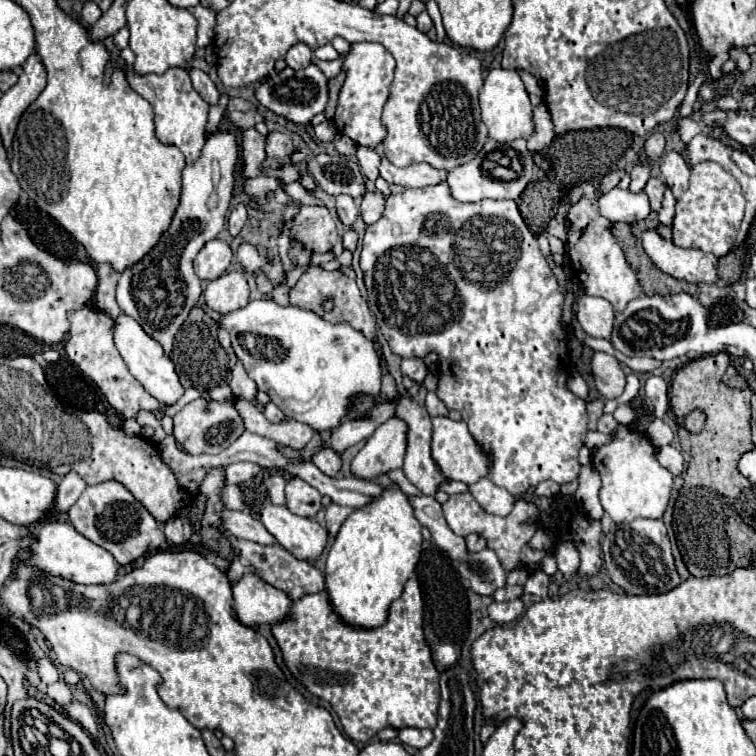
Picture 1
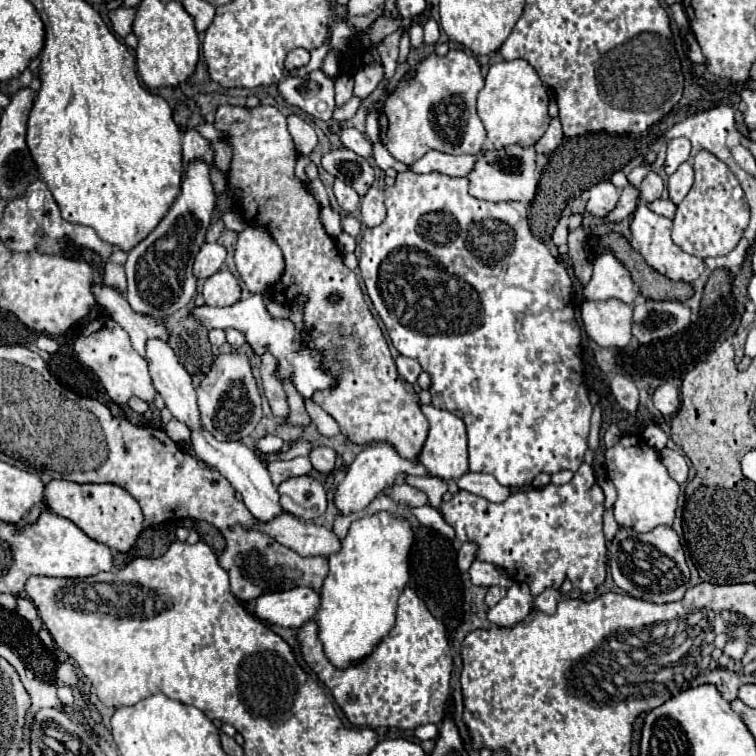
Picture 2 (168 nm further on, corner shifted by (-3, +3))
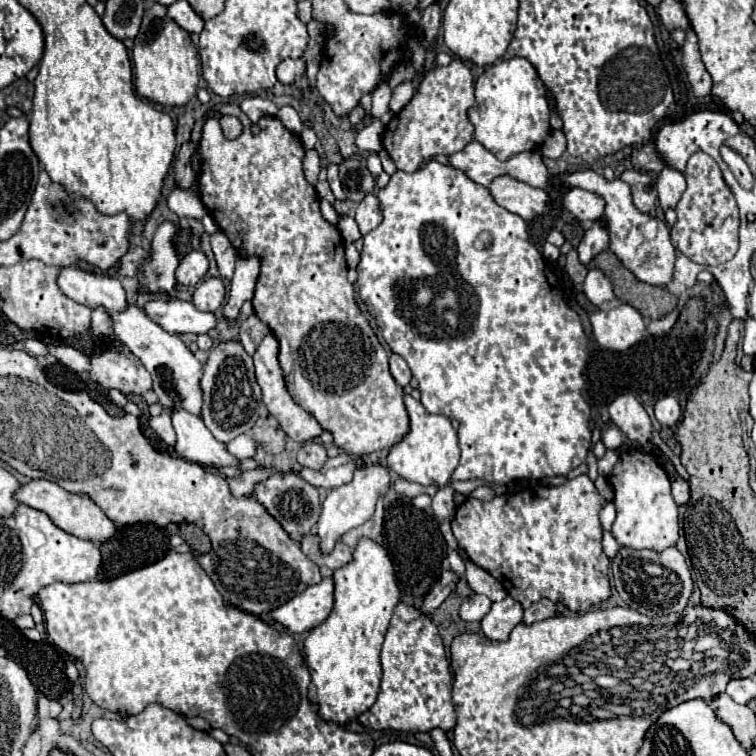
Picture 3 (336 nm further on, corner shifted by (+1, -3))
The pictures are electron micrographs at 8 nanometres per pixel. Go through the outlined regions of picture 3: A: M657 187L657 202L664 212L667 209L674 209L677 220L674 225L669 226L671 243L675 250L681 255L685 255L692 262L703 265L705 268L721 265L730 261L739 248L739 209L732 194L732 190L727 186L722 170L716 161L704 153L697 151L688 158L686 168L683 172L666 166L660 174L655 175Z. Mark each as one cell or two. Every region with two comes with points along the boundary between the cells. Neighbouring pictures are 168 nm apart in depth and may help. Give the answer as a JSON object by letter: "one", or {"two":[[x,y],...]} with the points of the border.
{"A":{"two":[[683,172],[686,187],[674,209]]}}

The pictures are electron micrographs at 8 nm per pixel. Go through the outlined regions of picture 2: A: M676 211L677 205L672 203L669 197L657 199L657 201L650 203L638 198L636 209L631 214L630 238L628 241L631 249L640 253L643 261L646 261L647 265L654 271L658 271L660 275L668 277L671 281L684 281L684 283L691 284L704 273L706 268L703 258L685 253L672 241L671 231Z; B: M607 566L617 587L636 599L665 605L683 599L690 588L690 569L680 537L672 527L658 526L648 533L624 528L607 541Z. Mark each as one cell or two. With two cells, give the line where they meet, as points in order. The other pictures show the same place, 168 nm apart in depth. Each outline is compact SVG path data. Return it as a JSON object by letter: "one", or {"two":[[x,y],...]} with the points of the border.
{"A":{"two":[[648,203],[647,206],[654,212],[672,220]]},"B":"one"}

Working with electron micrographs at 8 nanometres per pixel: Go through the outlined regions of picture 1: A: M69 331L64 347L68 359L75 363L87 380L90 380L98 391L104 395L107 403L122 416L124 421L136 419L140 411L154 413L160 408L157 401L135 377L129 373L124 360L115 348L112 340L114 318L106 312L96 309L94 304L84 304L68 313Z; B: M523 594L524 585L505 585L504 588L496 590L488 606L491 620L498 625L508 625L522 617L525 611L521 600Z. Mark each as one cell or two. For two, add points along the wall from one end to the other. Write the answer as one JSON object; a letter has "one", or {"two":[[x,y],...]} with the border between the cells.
{"A":"one","B":{"two":[[520,599],[516,597],[510,600],[492,600]]}}

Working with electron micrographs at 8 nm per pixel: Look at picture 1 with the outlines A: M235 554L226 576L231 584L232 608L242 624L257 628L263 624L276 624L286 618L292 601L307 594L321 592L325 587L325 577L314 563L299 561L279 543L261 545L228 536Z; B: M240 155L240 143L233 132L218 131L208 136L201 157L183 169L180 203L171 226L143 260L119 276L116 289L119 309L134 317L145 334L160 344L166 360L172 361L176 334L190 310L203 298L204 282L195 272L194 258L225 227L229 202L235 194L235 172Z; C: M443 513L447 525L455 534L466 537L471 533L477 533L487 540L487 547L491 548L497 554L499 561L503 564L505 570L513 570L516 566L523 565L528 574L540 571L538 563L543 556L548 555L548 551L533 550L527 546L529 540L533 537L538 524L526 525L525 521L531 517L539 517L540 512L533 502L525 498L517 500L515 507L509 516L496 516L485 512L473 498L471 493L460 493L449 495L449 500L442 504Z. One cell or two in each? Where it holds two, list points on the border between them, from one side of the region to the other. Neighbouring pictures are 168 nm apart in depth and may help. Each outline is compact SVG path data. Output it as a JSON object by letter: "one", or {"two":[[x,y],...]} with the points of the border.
{"A":{"two":[[232,583],[245,573],[254,573],[281,589],[292,600]]},"B":"one","C":"one"}

